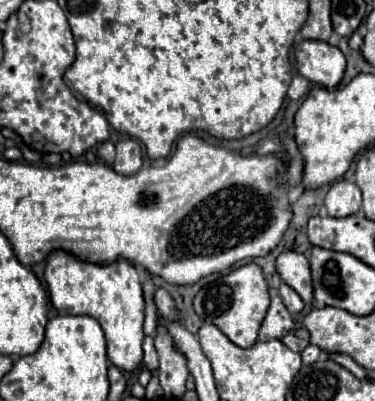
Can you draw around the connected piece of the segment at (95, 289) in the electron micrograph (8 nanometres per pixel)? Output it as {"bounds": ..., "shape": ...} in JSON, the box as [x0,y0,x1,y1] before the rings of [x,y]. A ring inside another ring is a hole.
{"bounds":[45,251,143,371],"shape":[[[53,251],[47,259],[45,281],[51,303],[57,311],[69,315],[89,315],[99,321],[107,339],[107,357],[121,371],[133,371],[143,359],[143,291],[137,269],[127,261],[111,265],[93,265],[79,261],[71,253]]]}

